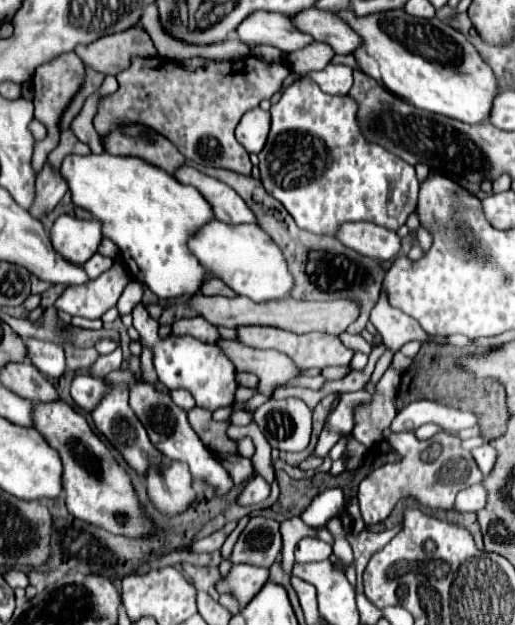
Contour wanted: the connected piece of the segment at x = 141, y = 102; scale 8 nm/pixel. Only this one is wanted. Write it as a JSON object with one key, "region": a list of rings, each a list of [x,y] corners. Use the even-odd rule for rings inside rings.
{"region":[[[253,55],[239,61],[211,61],[205,69],[185,71],[179,63],[169,63],[161,57],[131,57],[129,69],[117,75],[119,89],[113,95],[105,95],[99,99],[97,113],[93,125],[101,137],[111,133],[113,129],[121,129],[125,125],[141,123],[145,127],[157,129],[159,135],[167,137],[179,153],[183,153],[189,161],[203,167],[221,167],[235,171],[239,175],[251,175],[249,153],[241,143],[237,143],[233,131],[241,117],[259,107],[263,99],[271,99],[275,91],[281,87],[283,79],[289,75],[289,67],[283,63],[265,63]]]}

